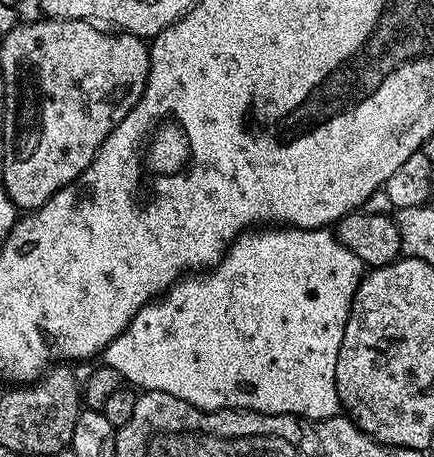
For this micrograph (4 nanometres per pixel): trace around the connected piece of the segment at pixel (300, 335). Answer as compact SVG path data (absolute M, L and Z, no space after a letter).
M273 226L268 230L270 232L246 231L228 245L225 255L217 261L215 267L208 274L197 274L192 278L178 279L160 299L139 309L130 320L128 328L124 332L120 332L106 346L103 353L103 364L117 370L122 381L128 382L130 385L138 384L138 386L133 385L138 389L147 392L166 392L187 402L193 408L201 408L205 412L222 412L224 408L236 408L246 412L270 412L271 414L295 416L306 422L327 420L331 416L338 415L339 401L335 382L335 366L339 358L339 346L345 333L345 324L349 321L349 310L353 306L355 293L363 280L361 259L344 248L341 241L328 227Z

